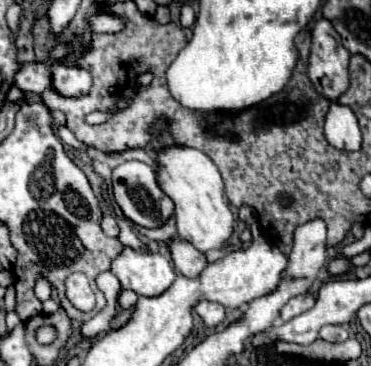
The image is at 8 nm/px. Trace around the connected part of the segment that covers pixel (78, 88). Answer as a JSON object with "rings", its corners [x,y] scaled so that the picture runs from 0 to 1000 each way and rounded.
{"rings":[[[194,172],[146,178],[140,183],[140,227],[146,243],[173,265],[221,265],[243,254],[243,199],[216,194]]]}

